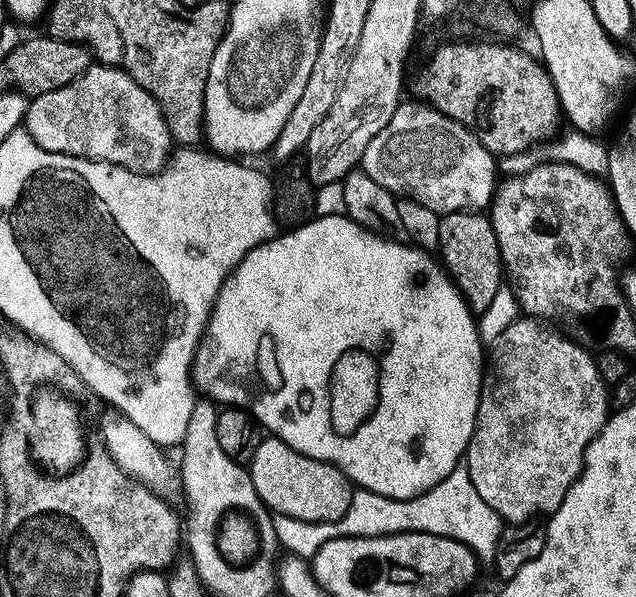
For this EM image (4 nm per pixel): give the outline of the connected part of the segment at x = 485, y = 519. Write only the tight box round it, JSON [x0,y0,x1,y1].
[273,465,504,563]

